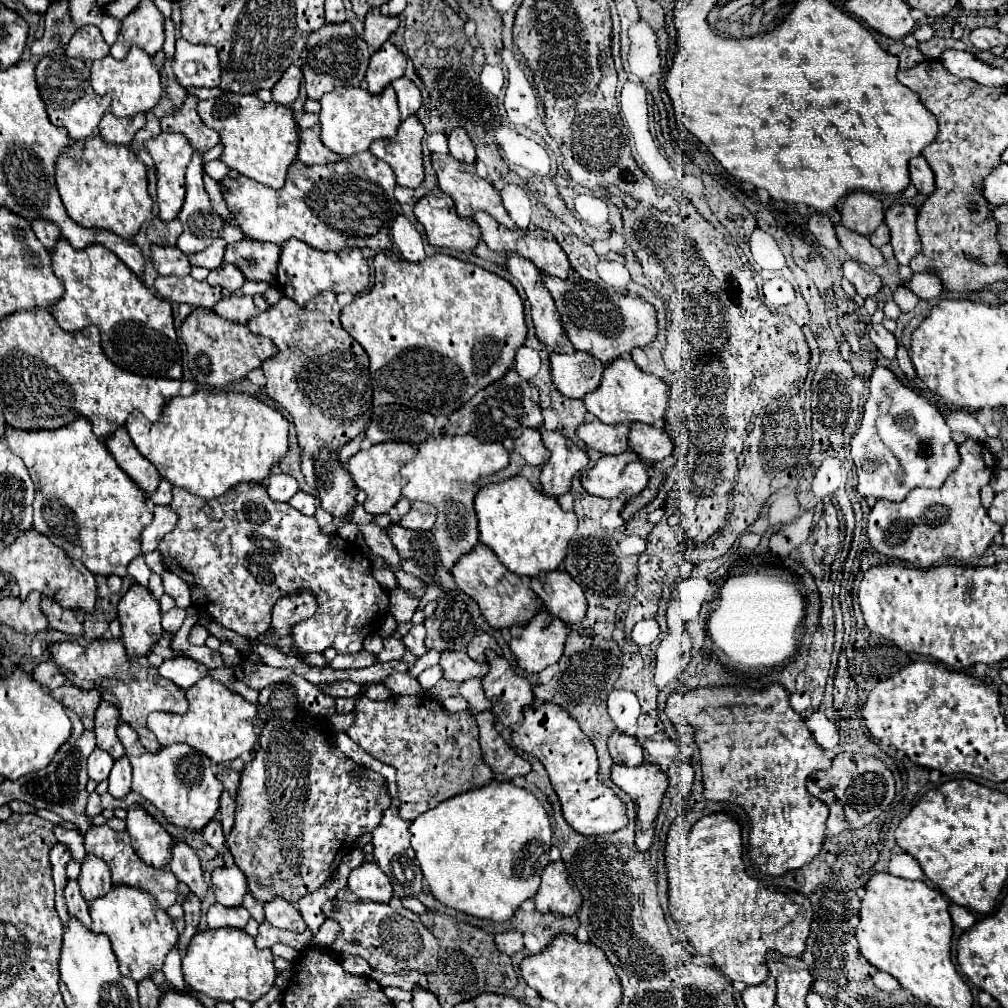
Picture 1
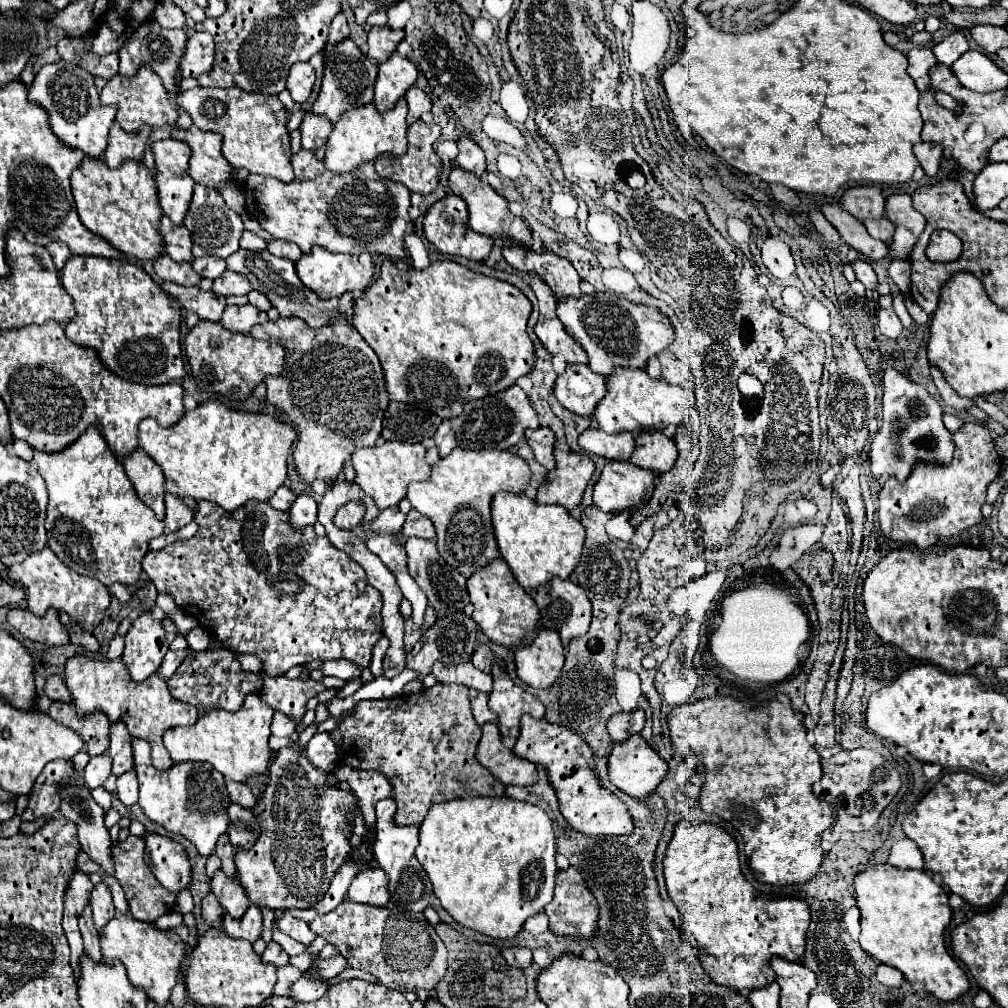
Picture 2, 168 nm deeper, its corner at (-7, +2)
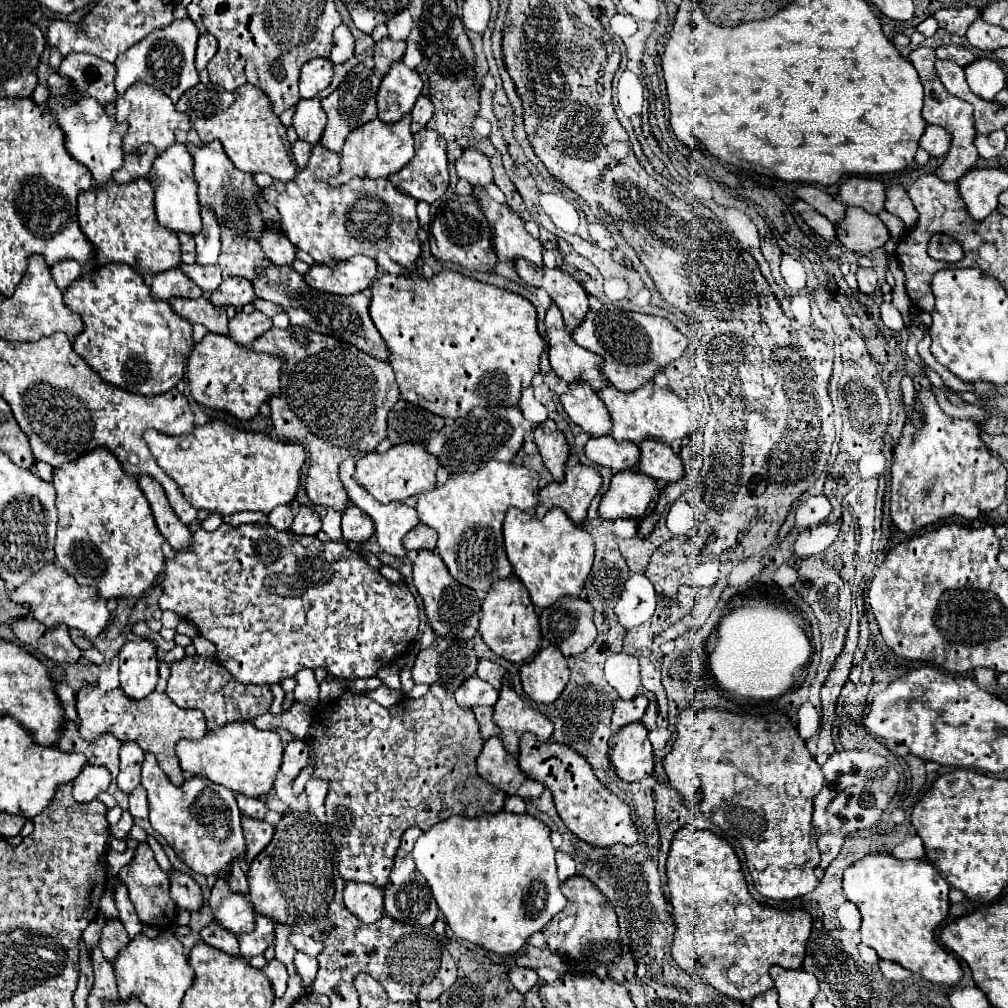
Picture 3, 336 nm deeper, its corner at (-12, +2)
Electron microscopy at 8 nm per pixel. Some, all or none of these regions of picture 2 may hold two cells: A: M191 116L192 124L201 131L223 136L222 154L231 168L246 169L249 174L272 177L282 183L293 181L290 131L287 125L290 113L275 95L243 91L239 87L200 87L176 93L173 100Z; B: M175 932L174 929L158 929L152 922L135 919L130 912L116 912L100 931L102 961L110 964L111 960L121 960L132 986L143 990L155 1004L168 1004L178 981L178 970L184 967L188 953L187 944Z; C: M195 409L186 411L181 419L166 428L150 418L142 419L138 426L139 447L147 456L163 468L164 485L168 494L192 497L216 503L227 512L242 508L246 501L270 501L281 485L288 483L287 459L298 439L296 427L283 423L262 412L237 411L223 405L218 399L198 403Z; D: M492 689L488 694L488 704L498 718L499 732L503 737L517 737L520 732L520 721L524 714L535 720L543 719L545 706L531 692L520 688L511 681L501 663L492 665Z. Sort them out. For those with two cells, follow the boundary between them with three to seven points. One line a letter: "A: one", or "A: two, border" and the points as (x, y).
A: one
B: one
C: one
D: one

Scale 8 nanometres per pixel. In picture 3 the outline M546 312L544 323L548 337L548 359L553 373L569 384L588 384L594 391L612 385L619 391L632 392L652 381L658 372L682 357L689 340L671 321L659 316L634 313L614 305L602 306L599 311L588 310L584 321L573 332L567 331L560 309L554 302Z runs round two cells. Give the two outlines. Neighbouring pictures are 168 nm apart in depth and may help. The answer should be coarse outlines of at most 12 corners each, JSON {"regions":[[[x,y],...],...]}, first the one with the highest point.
{"regions":[[[554,302],[546,312],[548,359],[569,384],[610,386],[600,355],[580,348]],[[614,305],[571,336],[632,392],[682,357],[671,321]]]}

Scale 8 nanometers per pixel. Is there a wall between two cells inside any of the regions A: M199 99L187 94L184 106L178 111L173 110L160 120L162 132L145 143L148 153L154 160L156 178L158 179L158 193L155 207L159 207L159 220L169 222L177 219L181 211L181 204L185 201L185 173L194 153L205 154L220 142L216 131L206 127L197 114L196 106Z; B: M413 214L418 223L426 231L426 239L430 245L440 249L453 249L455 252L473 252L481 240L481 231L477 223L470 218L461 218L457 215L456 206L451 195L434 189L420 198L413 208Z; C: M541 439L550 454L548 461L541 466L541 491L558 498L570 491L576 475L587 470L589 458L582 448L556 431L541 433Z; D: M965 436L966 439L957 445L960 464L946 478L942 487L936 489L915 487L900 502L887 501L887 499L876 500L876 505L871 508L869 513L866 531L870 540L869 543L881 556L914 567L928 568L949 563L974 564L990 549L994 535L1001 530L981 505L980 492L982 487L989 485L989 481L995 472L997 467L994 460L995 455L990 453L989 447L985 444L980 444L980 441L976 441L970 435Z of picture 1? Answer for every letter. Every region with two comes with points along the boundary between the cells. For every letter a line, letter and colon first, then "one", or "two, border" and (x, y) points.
A: two, border (162, 132), (179, 133), (194, 152)
B: one
C: one
D: one

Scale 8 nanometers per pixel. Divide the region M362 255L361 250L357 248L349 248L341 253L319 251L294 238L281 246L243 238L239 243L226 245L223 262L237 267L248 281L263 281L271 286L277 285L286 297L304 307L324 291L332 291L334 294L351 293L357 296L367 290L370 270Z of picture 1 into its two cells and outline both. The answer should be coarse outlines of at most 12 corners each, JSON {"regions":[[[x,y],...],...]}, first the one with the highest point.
{"regions":[[[242,239],[223,262],[248,281],[277,285],[281,246]],[[281,245],[277,286],[304,307],[370,283],[362,252]]]}

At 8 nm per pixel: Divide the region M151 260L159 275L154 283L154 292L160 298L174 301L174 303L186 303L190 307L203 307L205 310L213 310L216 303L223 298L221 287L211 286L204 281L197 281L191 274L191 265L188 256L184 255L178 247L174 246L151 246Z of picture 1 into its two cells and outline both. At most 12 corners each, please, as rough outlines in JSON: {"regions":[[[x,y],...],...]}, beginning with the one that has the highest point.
{"regions":[[[151,246],[159,276],[187,277],[188,256],[178,247]],[[159,276],[160,298],[213,310],[221,287],[206,280]]]}

